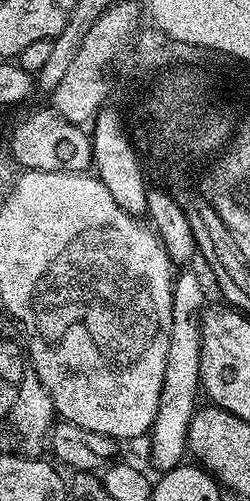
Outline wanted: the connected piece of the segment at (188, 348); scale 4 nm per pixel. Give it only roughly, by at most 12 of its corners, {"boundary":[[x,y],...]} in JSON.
{"boundary":[[190,269],[172,283],[160,405],[148,432],[158,473],[187,458],[200,403],[206,291]]}

